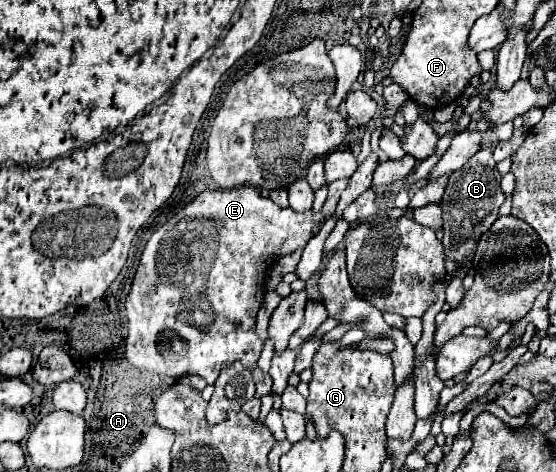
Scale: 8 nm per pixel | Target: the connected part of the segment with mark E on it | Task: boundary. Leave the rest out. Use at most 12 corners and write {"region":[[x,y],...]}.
{"region":[[253,186],[201,192],[157,228],[127,360],[213,384],[263,350],[273,258],[333,216]]}

